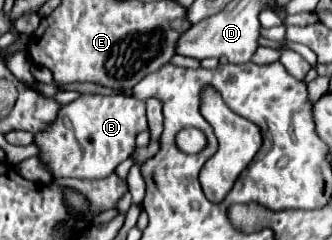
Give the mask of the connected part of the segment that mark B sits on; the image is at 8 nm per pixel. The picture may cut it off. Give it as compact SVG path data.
M87 96L63 106L47 132L35 134L41 160L55 178L107 178L135 150L135 138L147 128L145 102L133 96Z

